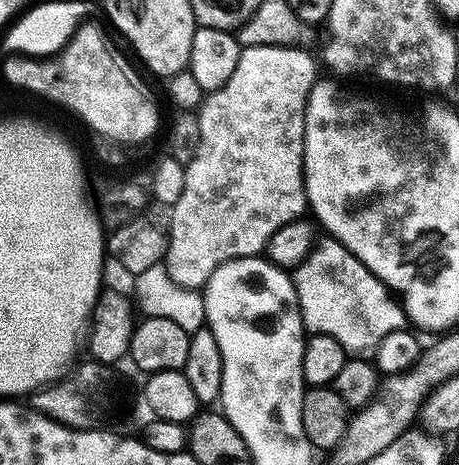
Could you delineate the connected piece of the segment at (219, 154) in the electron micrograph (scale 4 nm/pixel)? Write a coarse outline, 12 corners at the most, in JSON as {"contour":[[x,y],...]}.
{"contour":[[245,47],[197,110],[164,264],[201,290],[307,212],[315,54]]}

